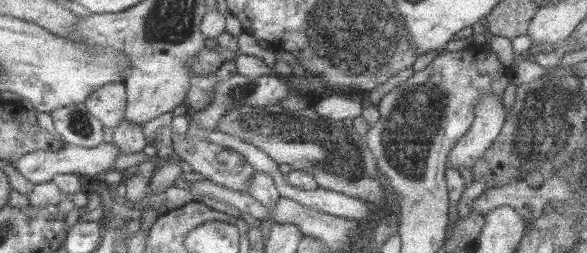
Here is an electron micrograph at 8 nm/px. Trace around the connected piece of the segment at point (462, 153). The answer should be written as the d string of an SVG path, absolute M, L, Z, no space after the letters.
M485 94L474 106L474 119L459 140L448 150L445 167L471 169L474 162L492 145L504 123L506 112L500 97Z

